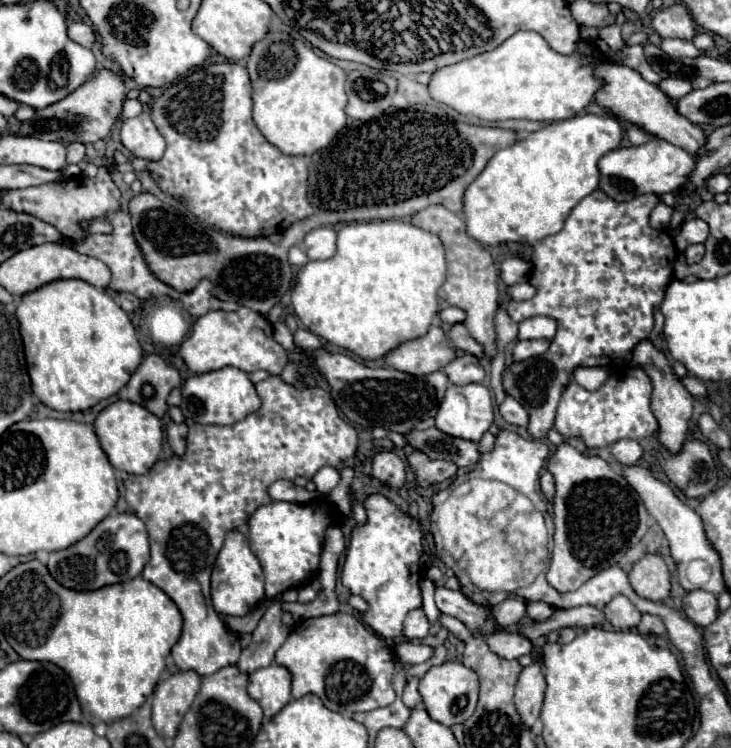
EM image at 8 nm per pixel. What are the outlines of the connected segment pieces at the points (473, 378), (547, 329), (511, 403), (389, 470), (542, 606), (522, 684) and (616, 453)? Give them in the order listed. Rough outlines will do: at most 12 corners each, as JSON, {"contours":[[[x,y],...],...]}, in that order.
{"contours":[[[460,354],[446,376],[454,384],[484,380],[484,368],[472,354]],[[546,316],[520,324],[522,340],[552,340],[556,322]],[[508,396],[498,406],[502,418],[508,424],[526,426],[528,414]],[[380,452],[372,460],[370,478],[398,490],[406,470],[394,452]],[[530,602],[526,612],[532,620],[542,622],[552,616],[546,602]],[[536,660],[522,670],[516,712],[528,728],[540,718],[546,680]],[[618,440],[610,454],[620,464],[632,466],[642,448],[634,440]]]}

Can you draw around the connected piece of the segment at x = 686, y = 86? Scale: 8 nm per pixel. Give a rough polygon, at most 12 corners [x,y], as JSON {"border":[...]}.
{"border":[[680,78],[660,82],[660,90],[670,98],[682,98],[694,90]]}

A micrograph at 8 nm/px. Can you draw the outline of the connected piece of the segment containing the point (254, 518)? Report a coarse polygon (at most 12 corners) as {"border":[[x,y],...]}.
{"border":[[326,500],[272,502],[250,516],[248,540],[266,598],[318,574]]}

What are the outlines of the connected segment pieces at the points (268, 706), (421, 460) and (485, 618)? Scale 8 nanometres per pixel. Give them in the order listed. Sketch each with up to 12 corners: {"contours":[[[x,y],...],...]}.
{"contours":[[[270,664],[248,676],[248,696],[272,718],[290,700],[290,672]],[[400,434],[388,438],[404,454],[420,486],[432,486],[452,478],[454,462],[430,460],[424,452],[406,444]],[[436,588],[442,614],[458,618],[474,636],[486,638],[502,626],[488,606],[460,590]]]}

